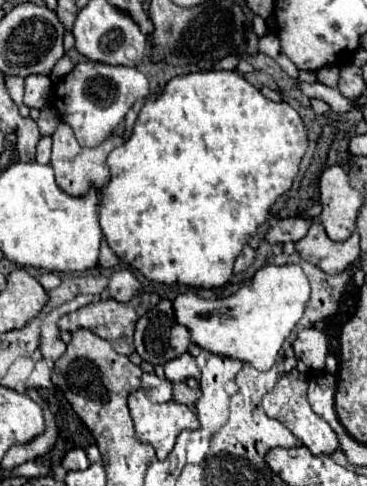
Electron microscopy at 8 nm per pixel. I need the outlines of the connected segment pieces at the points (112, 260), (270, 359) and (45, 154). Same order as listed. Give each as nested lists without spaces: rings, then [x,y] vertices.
[[[103,241],[101,243],[101,255],[99,255],[99,265],[101,267],[115,267],[119,263],[119,259],[117,259],[117,255],[107,247],[107,243]]]
[[[265,265],[253,275],[251,285],[243,285],[231,297],[201,299],[195,293],[187,291],[187,293],[181,293],[173,301],[173,307],[175,307],[175,317],[179,319],[179,323],[183,323],[191,331],[191,341],[195,345],[199,345],[201,349],[207,349],[215,355],[231,355],[233,359],[249,361],[255,369],[267,371],[275,363],[275,357],[277,357],[283,341],[289,337],[291,329],[299,323],[299,319],[305,311],[305,305],[309,301],[309,293],[311,293],[309,281],[303,275],[303,269],[299,265],[283,265],[283,267]]]
[[[41,137],[39,145],[37,145],[37,157],[35,157],[35,161],[41,163],[41,165],[47,165],[49,157],[51,157],[51,137]]]

